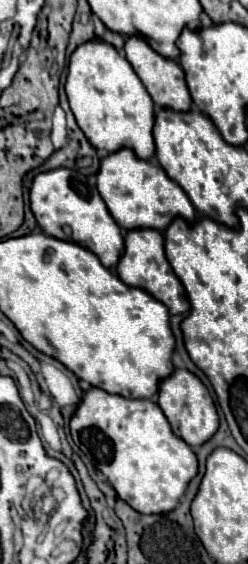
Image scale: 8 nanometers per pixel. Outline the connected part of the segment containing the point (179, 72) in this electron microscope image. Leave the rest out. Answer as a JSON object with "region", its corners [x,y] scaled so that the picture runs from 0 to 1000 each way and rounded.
{"region":[[[528,62],[504,73],[504,98],[633,190],[681,190],[698,197],[754,197],[770,190],[770,172],[762,172],[754,147],[746,147],[746,129],[706,105],[673,105],[673,101],[641,98],[633,90],[609,87],[609,80],[585,69],[569,69],[552,62]]]}

